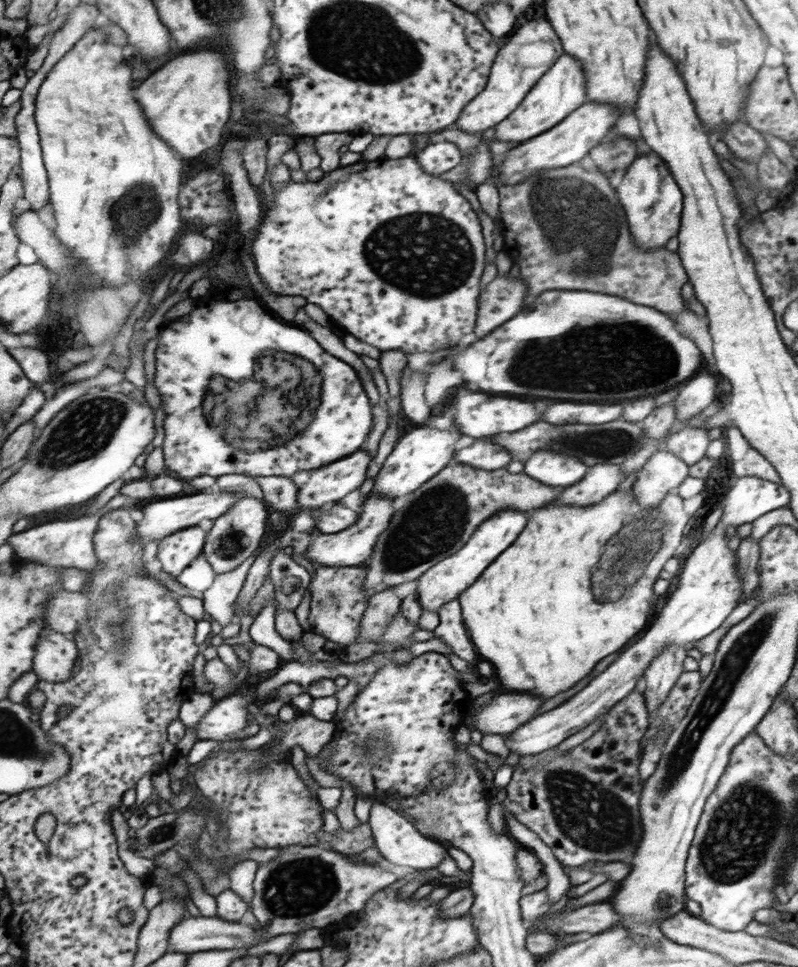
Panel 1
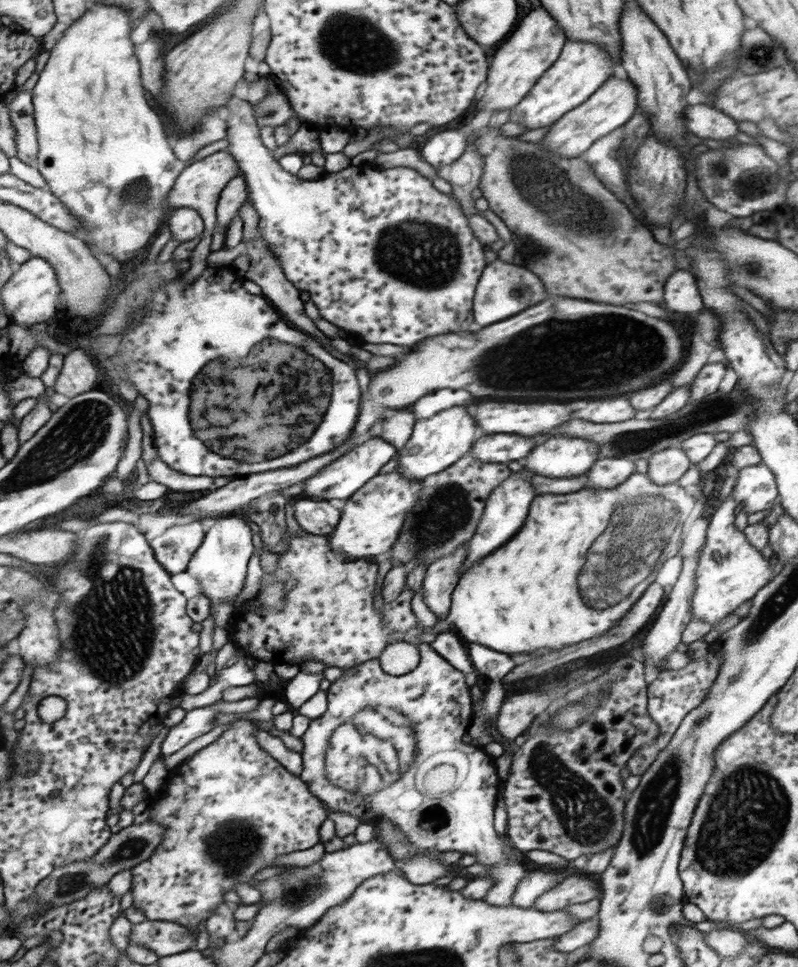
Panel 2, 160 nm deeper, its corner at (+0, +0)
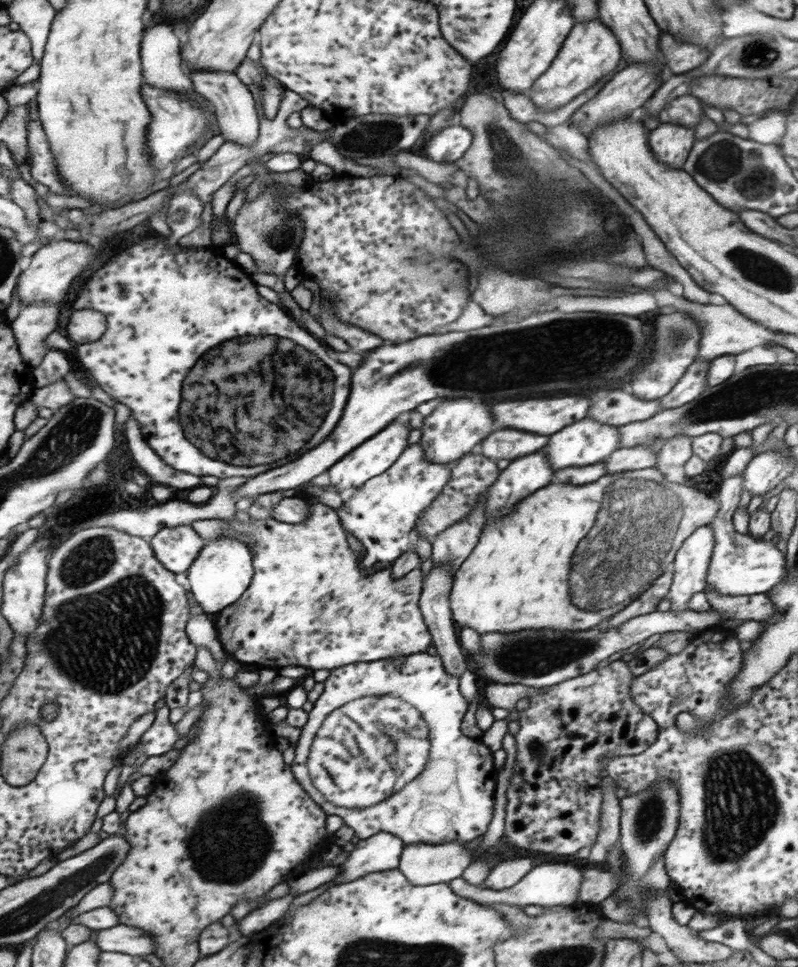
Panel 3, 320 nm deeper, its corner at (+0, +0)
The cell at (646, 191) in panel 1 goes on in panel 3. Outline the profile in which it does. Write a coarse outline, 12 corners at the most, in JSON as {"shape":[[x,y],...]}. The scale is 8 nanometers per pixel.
{"shape":[[659,123],[648,133],[652,153],[681,169],[693,128]]}

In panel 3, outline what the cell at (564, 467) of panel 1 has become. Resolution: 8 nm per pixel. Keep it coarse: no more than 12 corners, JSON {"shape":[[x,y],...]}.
{"shape":[[585,417],[551,434],[553,470],[595,465],[620,446],[613,425]]}

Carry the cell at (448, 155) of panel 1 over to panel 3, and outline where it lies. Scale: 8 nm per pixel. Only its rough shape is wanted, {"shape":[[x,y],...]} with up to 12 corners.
{"shape":[[449,125],[425,146],[429,159],[453,162],[471,144],[472,134]]}

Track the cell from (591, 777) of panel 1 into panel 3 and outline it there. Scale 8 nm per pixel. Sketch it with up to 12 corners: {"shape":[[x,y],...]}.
{"shape":[[619,659],[516,711],[503,835],[594,844],[602,766],[657,723]]}

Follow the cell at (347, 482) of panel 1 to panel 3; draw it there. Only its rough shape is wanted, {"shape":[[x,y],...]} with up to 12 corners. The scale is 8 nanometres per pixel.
{"shape":[[393,421],[325,474],[325,487],[361,488],[387,473],[409,444]]}

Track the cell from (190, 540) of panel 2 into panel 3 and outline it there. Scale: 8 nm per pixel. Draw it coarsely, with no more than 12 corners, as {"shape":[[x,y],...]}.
{"shape":[[192,525],[163,528],[151,540],[176,575],[188,572],[207,540]]}

